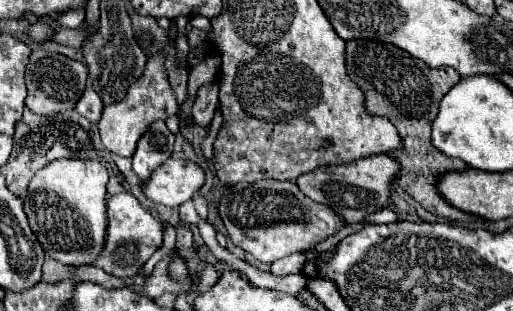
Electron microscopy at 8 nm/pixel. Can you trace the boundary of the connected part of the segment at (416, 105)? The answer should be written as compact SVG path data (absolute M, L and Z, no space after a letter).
M352 39L346 43L346 69L352 81L362 89L366 95L366 109L372 115L382 115L390 119L404 143L400 153L394 157L400 161L402 171L396 183L414 197L424 209L432 211L438 217L446 217L450 221L476 221L480 217L470 215L452 207L438 191L438 181L448 171L466 171L468 167L464 161L450 159L440 153L430 139L432 119L436 119L440 99L460 81L460 75L452 67L432 69L420 59L412 57L410 53L398 49L396 45L382 43L382 41L368 41L368 39Z

